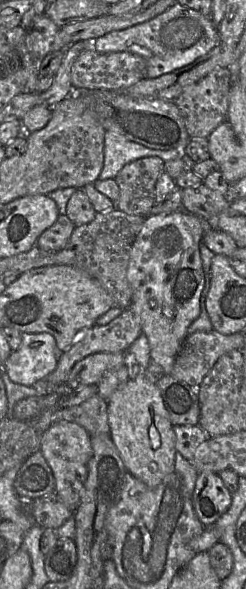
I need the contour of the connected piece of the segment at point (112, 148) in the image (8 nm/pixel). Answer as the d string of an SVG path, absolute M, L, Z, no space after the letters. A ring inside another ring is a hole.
M106 131L104 137L104 164L99 180L114 179L128 163L144 157L159 157L164 163L182 158L184 152L176 149L156 150L127 140L123 135Z

